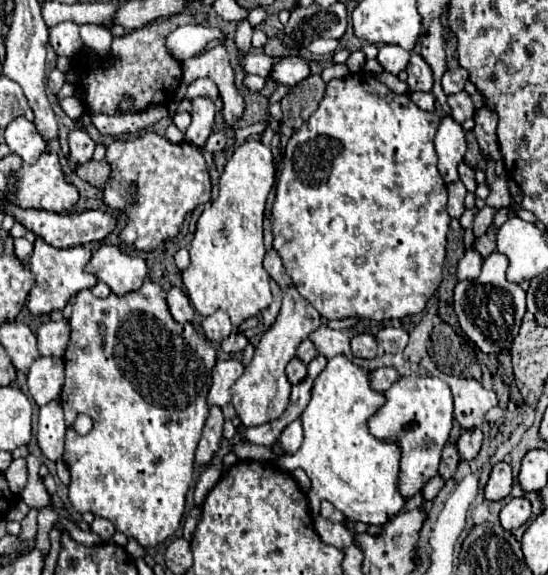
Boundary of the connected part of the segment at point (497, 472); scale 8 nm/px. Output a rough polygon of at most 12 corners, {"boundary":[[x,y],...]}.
{"boundary":[[495,463],[485,485],[487,501],[511,493],[511,467]]}

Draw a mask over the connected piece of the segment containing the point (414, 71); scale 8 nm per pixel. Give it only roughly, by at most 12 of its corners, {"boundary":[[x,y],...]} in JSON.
{"boundary":[[419,53],[407,65],[407,85],[413,91],[431,91],[433,73]]}

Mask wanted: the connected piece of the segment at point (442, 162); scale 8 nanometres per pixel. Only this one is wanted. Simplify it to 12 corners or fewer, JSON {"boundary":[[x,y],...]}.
{"boundary":[[443,117],[435,135],[437,169],[445,183],[459,179],[465,131]]}

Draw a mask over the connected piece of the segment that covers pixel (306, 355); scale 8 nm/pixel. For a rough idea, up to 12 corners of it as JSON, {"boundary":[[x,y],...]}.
{"boundary":[[309,339],[299,345],[297,357],[305,365],[313,361],[317,353]]}

